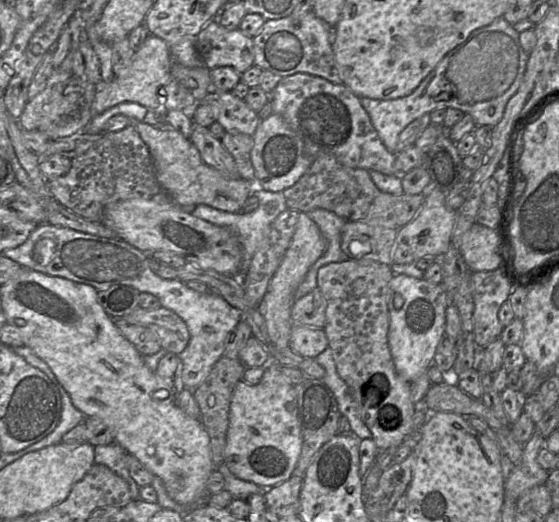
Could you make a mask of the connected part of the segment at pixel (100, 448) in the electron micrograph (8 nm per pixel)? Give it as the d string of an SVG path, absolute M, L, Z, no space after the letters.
M116 442L94 446L94 464L104 465L124 479L128 484L132 500L141 500L139 498L140 486L136 484L126 468L126 453L128 452Z

